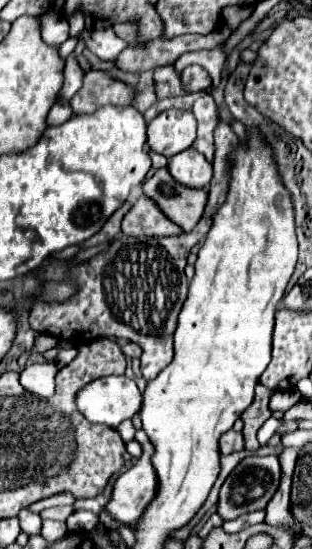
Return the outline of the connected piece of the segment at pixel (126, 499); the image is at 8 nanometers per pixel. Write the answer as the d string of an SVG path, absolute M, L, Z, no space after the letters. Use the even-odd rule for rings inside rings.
M139 428L135 438L141 442L143 454L131 470L127 470L115 480L113 498L105 506L115 520L121 520L125 524L135 524L143 516L141 512L145 512L149 502L157 496L157 484L159 484L157 472L151 464L155 448L149 442L149 436L145 434L143 428Z

